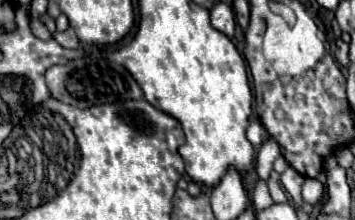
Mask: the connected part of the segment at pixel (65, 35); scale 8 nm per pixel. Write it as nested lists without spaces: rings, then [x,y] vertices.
[[[66,29],[66,31],[62,31],[62,33],[54,33],[54,39],[64,47],[64,49],[78,49],[80,47],[80,41],[78,41],[78,37],[76,37],[76,33],[72,31],[72,29]]]

